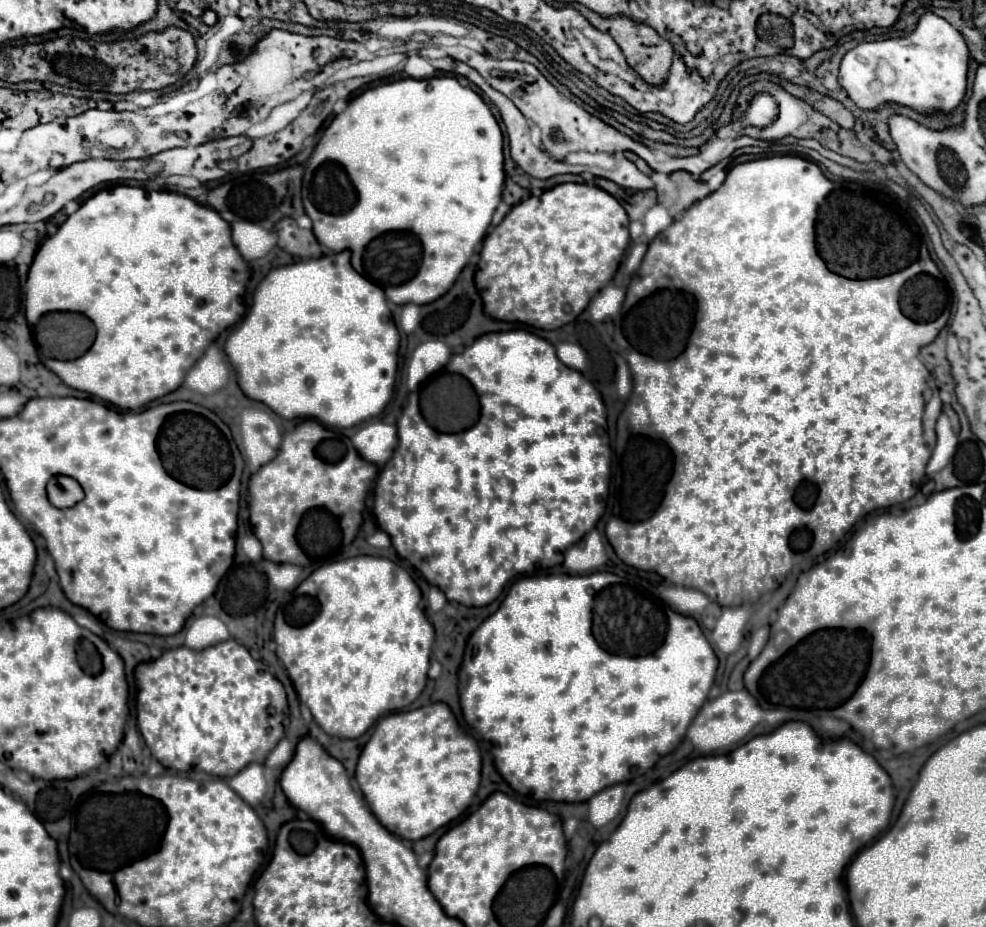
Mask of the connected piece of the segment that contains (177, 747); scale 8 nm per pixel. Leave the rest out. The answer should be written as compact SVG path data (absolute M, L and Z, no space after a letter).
M226 640L226 642L220 642L216 646L210 646L206 650L190 650L186 646L180 646L180 648L174 648L174 650L166 650L158 660L150 660L150 662L144 662L136 668L136 680L138 680L138 730L142 732L152 756L156 760L160 760L166 768L174 768L178 772L188 772L188 770L204 770L212 776L222 776L222 778L230 778L234 774L238 774L244 766L252 764L252 762L258 762L262 764L266 760L266 756L274 750L274 746L280 742L280 738L284 738L284 716L286 716L286 690L282 686L282 682L268 672L266 664L260 662L260 660L254 660L250 656L250 652L238 644L236 640Z

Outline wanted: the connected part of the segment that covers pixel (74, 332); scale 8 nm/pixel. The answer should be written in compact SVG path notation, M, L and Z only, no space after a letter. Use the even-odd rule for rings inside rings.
M116 186L112 190L102 190L96 196L88 198L80 206L78 212L68 216L68 220L58 228L58 232L54 236L50 236L42 242L42 246L38 248L38 254L30 266L30 274L28 274L28 282L26 282L26 318L28 318L30 326L34 326L40 320L34 326L34 340L40 346L40 350L48 356L44 360L44 364L52 372L56 372L68 386L88 392L88 394L94 394L94 396L102 398L104 402L118 406L121 410L138 411L148 402L170 394L170 390L176 390L182 384L190 366L204 354L206 346L210 342L214 342L214 338L218 338L220 332L224 332L228 326L236 324L244 312L246 314L246 306L243 304L241 296L246 290L248 280L250 280L250 266L238 254L238 250L232 242L230 224L216 210L206 208L206 206L194 202L192 198L174 194L174 192L146 190L140 186ZM98 258L106 258L106 262L102 262L102 266L98 266ZM78 278L90 278L90 282L82 282L82 286L78 286ZM78 310L86 310L88 318L84 314L76 314Z

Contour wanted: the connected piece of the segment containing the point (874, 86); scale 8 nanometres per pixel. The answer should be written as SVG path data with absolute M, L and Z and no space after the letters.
M926 12L914 32L904 38L862 42L840 62L838 82L862 110L876 110L886 102L910 106L922 114L954 110L966 94L968 46L962 34L944 18Z

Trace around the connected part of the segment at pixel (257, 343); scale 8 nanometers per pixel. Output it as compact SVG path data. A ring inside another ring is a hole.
M338 252L338 254L328 254L322 256L318 260L302 260L296 264L288 264L288 266L280 266L274 268L256 288L254 292L254 302L250 312L242 318L242 322L234 328L234 332L228 336L226 340L226 354L232 360L232 364L238 370L238 384L244 390L244 394L252 400L264 402L266 406L270 406L278 416L282 418L302 418L302 416L310 416L320 420L326 426L332 428L352 428L368 418L378 416L386 404L392 398L392 390L394 390L394 382L396 382L396 370L398 370L398 360L396 360L396 350L400 348L400 334L392 322L392 314L386 306L386 296L384 290L376 284L372 284L370 280L366 280L364 276L360 276L352 266L350 266L350 252Z

